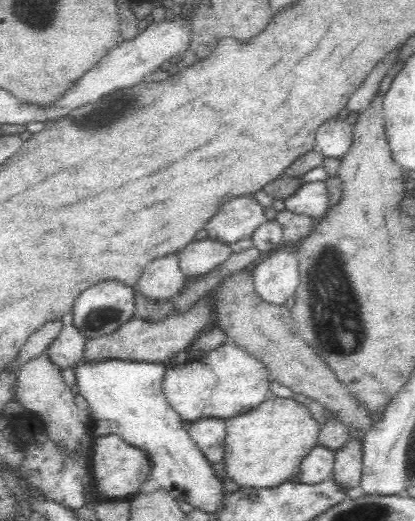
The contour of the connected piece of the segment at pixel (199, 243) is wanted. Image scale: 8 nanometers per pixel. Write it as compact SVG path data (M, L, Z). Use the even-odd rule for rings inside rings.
M211 238L190 241L177 253L178 266L186 279L194 279L215 269L232 254L230 244Z

